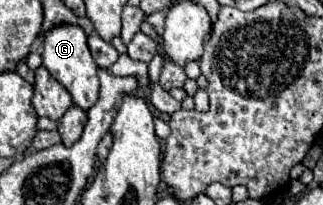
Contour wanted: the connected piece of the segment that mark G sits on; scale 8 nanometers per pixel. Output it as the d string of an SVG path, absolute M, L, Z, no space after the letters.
M59 23L51 27L43 37L43 65L47 71L63 85L73 97L73 103L81 109L89 109L95 105L99 97L99 79L97 79L97 63L91 57L91 51L87 47L87 35L79 25L71 23Z

